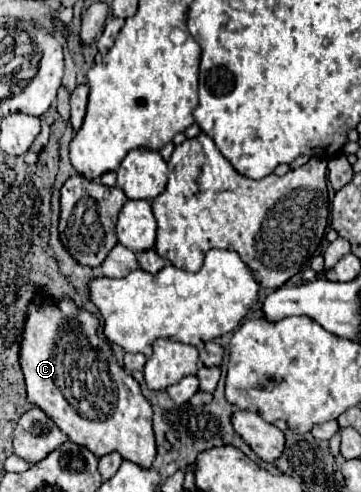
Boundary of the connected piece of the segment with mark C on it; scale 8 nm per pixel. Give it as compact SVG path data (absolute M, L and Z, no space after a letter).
M35 296L27 308L27 320L23 326L19 362L25 376L27 400L39 406L67 436L79 446L89 448L95 456L119 452L125 460L131 460L143 468L149 468L155 458L155 436L151 428L153 408L145 400L139 383L125 374L117 364L117 358L103 334L99 334L101 320L77 308L71 298L47 300L47 296Z

